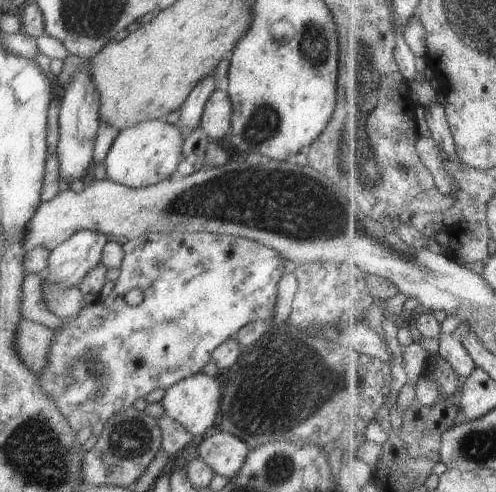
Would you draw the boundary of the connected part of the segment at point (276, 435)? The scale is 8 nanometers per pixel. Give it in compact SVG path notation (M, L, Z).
M282 326L275 332L265 333L256 341L257 344L253 348L245 350L239 356L237 362L239 368L233 372L229 382L220 388L221 402L218 416L221 418L219 422L221 430L246 442L249 450L273 441L294 443L309 441L320 447L338 450L344 443L356 441L364 433L391 390L392 363L361 354L357 348L348 350L305 332L309 331Z

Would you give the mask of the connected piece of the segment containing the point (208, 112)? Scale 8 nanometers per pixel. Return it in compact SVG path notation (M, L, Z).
M215 89L205 103L198 125L212 141L220 142L220 139L230 132L231 111L228 92Z

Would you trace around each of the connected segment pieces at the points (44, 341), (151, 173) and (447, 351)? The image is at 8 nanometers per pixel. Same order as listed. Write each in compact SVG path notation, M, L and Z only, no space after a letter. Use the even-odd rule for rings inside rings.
M27 319L17 321L14 330L14 351L31 373L38 373L46 367L46 350L51 337L51 330L41 323Z
M162 118L138 122L117 133L105 158L102 160L107 178L132 189L138 189L168 179L181 158L184 136L177 125L169 125Z
M452 333L441 335L438 340L438 353L444 356L448 366L453 367L459 376L467 378L477 367L467 347Z

